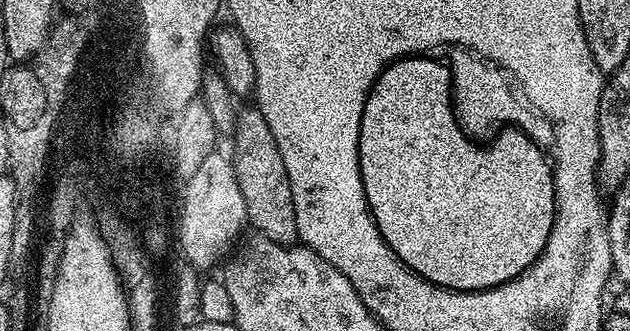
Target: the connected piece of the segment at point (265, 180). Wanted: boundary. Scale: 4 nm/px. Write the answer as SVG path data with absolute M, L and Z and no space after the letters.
M259 107L241 108L236 115L236 134L231 138L230 156L232 166L238 175L238 187L242 187L242 199L246 203L247 224L256 228L259 236L279 245L295 245L298 241L298 227L294 215L294 195L282 163L282 151L266 127L266 119Z

